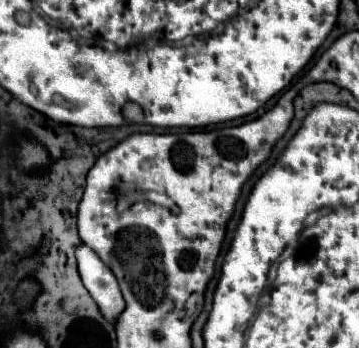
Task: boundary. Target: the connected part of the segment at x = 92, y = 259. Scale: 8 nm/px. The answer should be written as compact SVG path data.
M85 243L77 247L77 263L83 285L99 305L105 319L115 323L119 313L125 309L125 301L113 271L99 259L99 255Z

